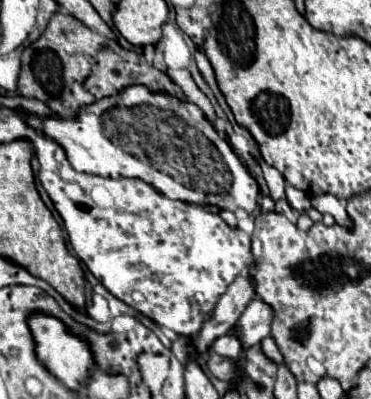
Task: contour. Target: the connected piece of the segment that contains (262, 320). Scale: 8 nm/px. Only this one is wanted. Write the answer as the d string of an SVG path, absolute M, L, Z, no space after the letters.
M255 297L235 323L235 331L239 331L239 339L243 339L243 347L247 349L271 335L271 323L273 323L271 307Z

